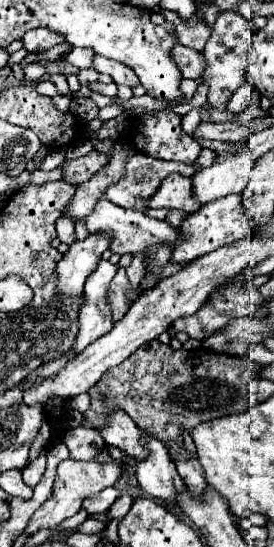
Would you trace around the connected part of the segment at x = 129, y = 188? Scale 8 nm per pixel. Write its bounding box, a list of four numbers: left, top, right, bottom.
[105,153,197,211]

